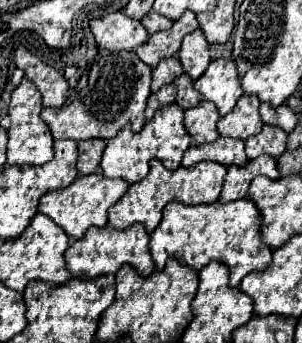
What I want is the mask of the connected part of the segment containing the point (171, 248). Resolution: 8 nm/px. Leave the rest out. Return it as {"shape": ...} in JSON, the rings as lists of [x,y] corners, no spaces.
{"shape":[[[252,199],[230,201],[226,205],[196,205],[188,207],[178,201],[170,201],[164,207],[160,225],[150,235],[150,255],[158,271],[164,269],[168,257],[176,257],[182,265],[200,271],[210,261],[220,261],[230,269],[230,287],[238,287],[240,281],[254,271],[264,271],[272,261],[272,251],[260,239],[260,213]]]}

